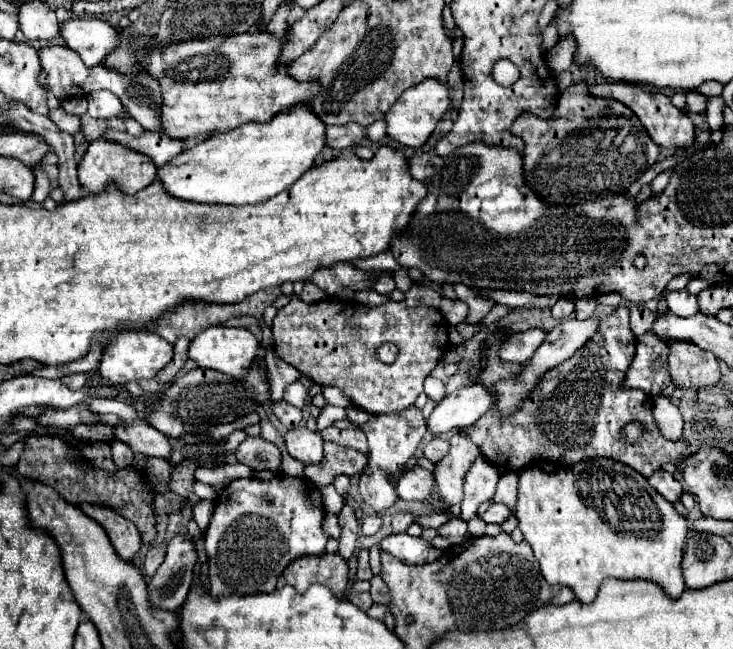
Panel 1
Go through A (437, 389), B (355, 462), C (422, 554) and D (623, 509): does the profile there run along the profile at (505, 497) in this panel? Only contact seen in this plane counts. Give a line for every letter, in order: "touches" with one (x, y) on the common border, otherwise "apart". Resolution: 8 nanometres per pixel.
A: apart
B: apart
C: apart
D: touches (517, 492)

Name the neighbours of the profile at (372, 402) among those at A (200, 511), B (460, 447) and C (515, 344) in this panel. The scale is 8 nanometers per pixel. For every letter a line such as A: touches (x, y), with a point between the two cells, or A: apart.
A: apart
B: apart
C: apart

